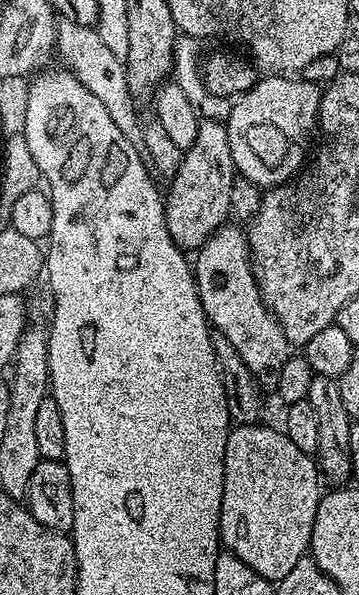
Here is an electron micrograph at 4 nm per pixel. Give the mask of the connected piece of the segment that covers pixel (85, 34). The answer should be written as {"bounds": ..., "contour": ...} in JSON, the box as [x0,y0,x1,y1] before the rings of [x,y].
{"bounds":[56,16,148,159],"contour":[[[60,16],[56,25],[57,53],[62,57],[64,66],[73,73],[87,91],[106,107],[107,113],[114,121],[115,127],[126,137],[127,143],[134,148],[135,153],[142,159],[148,158],[147,145],[145,144],[144,126],[137,125],[137,113],[133,109],[133,96],[129,92],[129,84],[126,82],[125,66],[122,58],[112,54],[104,45],[94,26],[77,24],[74,20]]]}

